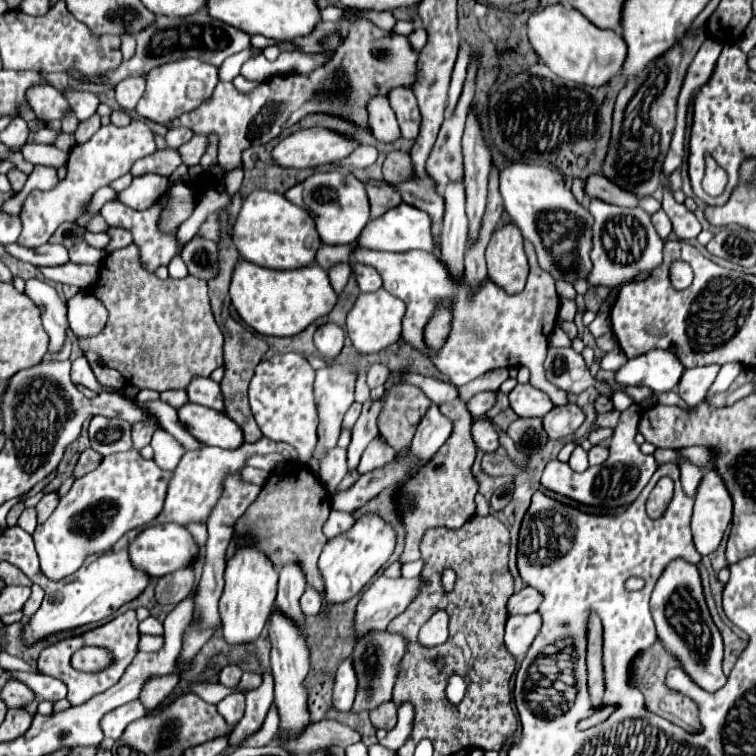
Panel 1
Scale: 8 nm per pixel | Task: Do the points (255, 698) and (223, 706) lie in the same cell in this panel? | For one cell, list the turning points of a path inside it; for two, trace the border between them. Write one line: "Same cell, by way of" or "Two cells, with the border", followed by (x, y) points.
Two cells, with the border (233, 728), (242, 720), (242, 717), (245, 713), (245, 697), (243, 692)

